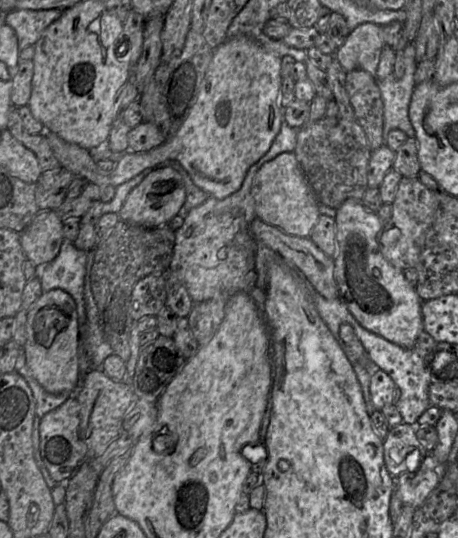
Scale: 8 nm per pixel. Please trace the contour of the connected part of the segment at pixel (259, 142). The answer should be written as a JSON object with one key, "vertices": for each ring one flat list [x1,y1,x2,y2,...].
{"vertices":[[246,36,226,39,213,49,196,101,172,138,150,151,126,151,114,171,106,173,99,169,87,149,44,130,61,166,90,183,118,187,146,169,177,161,193,183,211,197,221,200,239,191,250,167,270,150,281,131,284,119,284,109,280,106,282,58]]}

